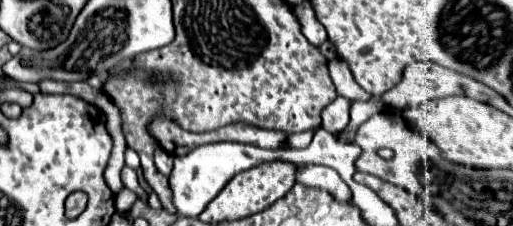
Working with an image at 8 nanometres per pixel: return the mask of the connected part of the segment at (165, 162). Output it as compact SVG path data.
M161 147L155 149L155 165L163 175L169 175L173 169L173 155L169 155L167 151L163 151Z

